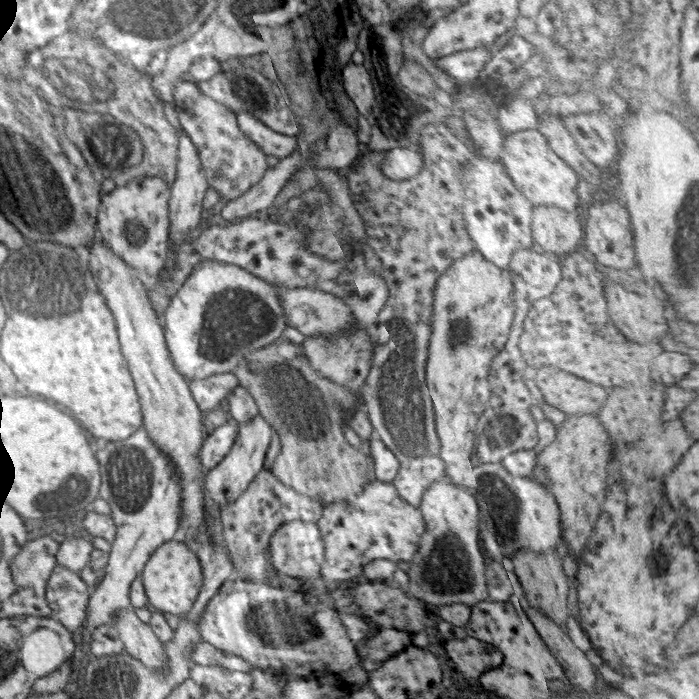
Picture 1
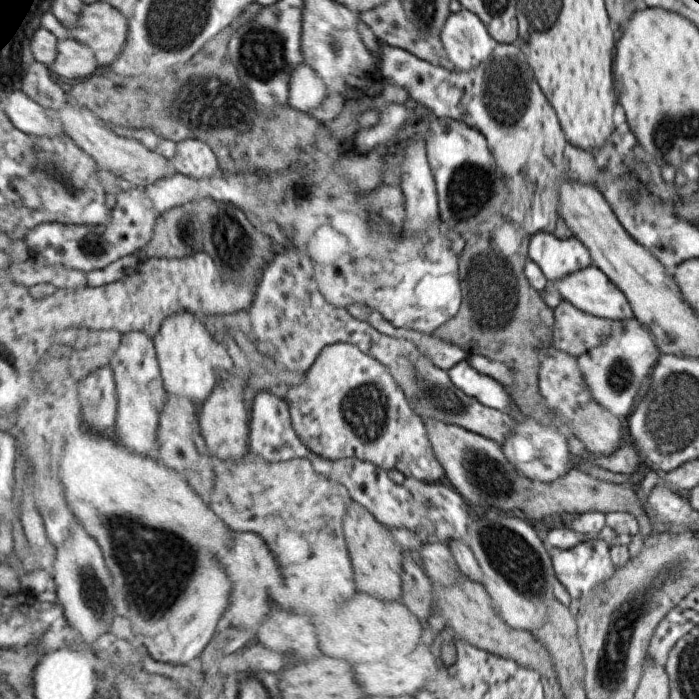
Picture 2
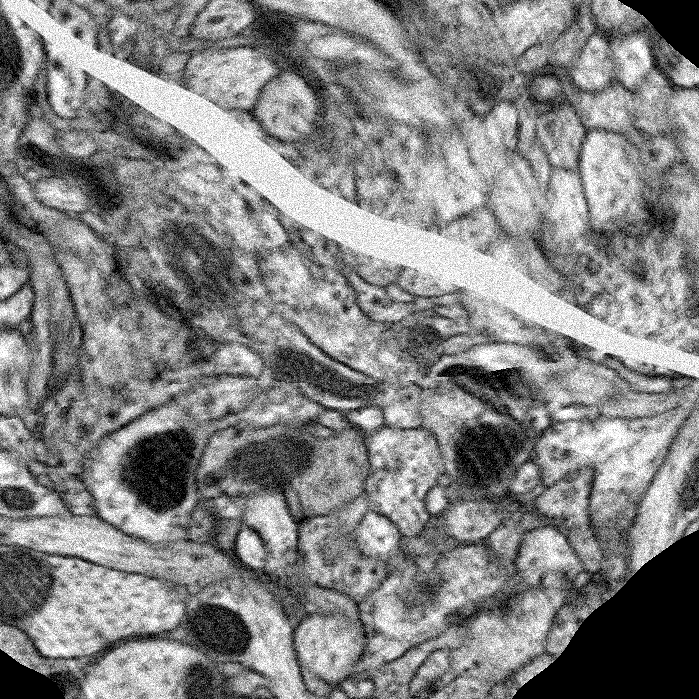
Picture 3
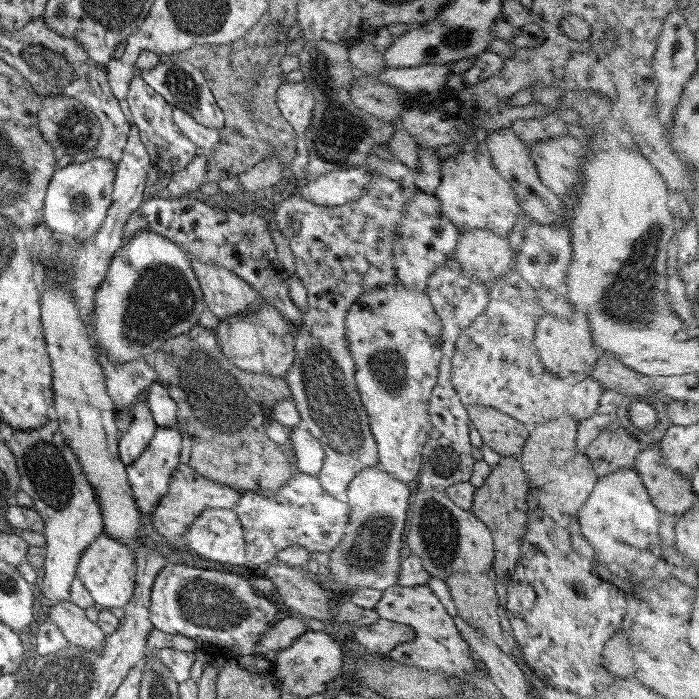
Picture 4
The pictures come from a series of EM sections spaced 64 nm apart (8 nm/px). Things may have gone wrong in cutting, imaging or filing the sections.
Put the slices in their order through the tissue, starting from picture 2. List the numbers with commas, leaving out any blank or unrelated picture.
2, 4, 1, 3

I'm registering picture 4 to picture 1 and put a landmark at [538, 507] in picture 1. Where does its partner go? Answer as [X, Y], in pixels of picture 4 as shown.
[474, 531]

